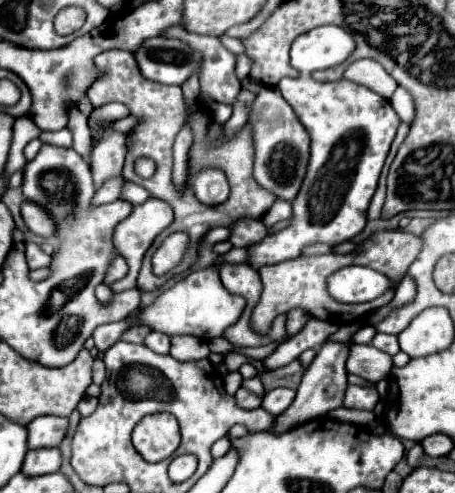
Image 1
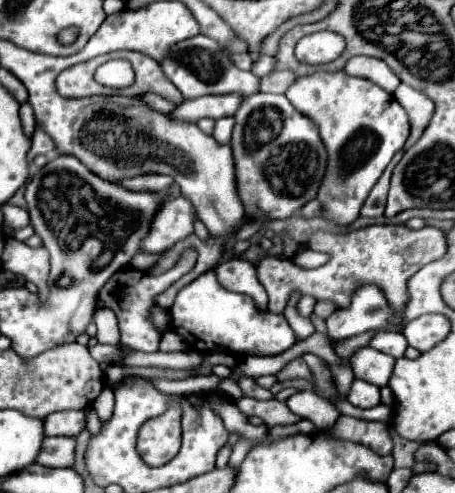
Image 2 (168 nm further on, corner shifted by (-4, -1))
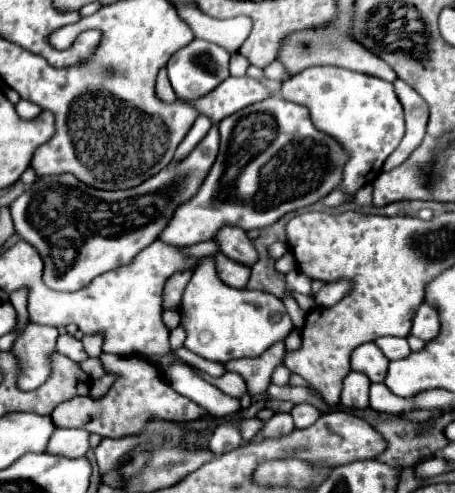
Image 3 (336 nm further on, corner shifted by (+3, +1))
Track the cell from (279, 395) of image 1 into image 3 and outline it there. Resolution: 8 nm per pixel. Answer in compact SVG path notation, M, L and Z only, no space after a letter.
M308 402L296 404L290 414L292 414L292 418L294 418L296 428L310 428L310 426L322 416L322 412L320 412L316 406L308 404Z

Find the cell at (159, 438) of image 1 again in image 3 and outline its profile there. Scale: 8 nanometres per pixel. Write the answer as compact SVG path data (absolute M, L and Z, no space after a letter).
M102 354L100 360L106 372L118 374L120 380L116 380L108 390L108 394L100 400L78 396L56 406L54 412L50 414L56 428L84 428L104 438L124 438L130 434L138 434L144 428L146 418L166 418L166 420L182 422L182 420L198 420L206 414L204 408L180 396L171 386L168 386L168 382L162 376L162 370L158 370L144 358Z

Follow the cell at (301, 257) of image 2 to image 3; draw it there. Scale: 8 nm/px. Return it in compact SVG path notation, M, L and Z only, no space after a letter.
M286 252L278 262L276 262L276 270L282 274L288 274L292 270L296 270L296 258L292 256L292 252Z

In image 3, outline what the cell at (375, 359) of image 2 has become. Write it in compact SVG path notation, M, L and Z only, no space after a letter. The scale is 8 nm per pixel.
M376 344L358 346L352 352L352 370L362 372L370 378L370 382L384 382L390 360L376 348Z

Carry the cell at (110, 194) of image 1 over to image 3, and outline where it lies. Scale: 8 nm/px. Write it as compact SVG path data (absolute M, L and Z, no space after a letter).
M200 115L195 120L184 140L178 146L172 164L183 160L206 136L212 125L213 123L208 117Z

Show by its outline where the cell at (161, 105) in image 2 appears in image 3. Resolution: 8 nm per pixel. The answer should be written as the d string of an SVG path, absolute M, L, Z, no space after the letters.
M162 68L160 74L158 74L158 80L156 80L156 96L160 100L164 100L164 102L174 102L176 100L176 94L174 94L174 90L170 86L168 76L166 76L166 68Z

